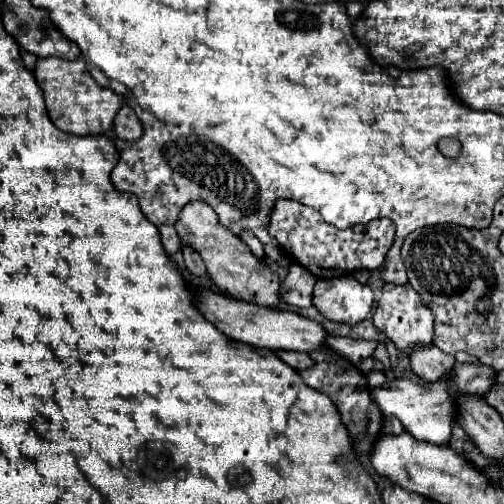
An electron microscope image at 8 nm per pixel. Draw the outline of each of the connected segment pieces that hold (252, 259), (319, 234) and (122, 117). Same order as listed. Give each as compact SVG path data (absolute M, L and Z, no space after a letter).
M203 201L187 203L179 213L175 229L181 243L201 255L201 259L207 265L209 277L223 293L263 307L277 307L281 303L277 273L273 273L269 265L261 265L259 259L249 251L249 247L219 223L217 213L207 203Z
M281 199L275 205L275 211L271 215L269 233L287 249L297 263L301 263L305 269L309 269L319 279L349 275L351 271L359 269L371 269L381 267L385 253L393 245L395 237L395 225L391 219L373 219L367 225L355 225L349 229L337 229L321 219L321 215L291 199Z
M123 105L117 115L115 115L115 121L113 121L113 131L119 139L125 139L125 141L135 141L143 135L143 125L141 121L135 117L135 113L131 111L131 107Z

